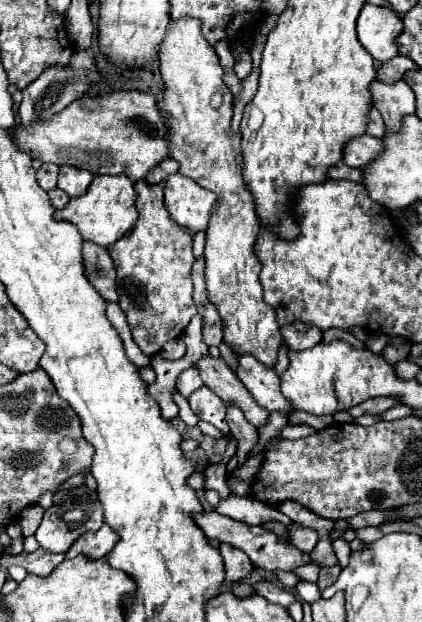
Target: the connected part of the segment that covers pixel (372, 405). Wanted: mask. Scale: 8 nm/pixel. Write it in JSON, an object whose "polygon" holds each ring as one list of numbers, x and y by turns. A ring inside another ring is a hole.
{"polygon":[[376,397,376,399,368,399,364,403,360,403,358,407,350,407,350,415,352,417,362,417,362,415,380,415,384,411,388,411,390,407,398,405,396,399,390,397]]}

